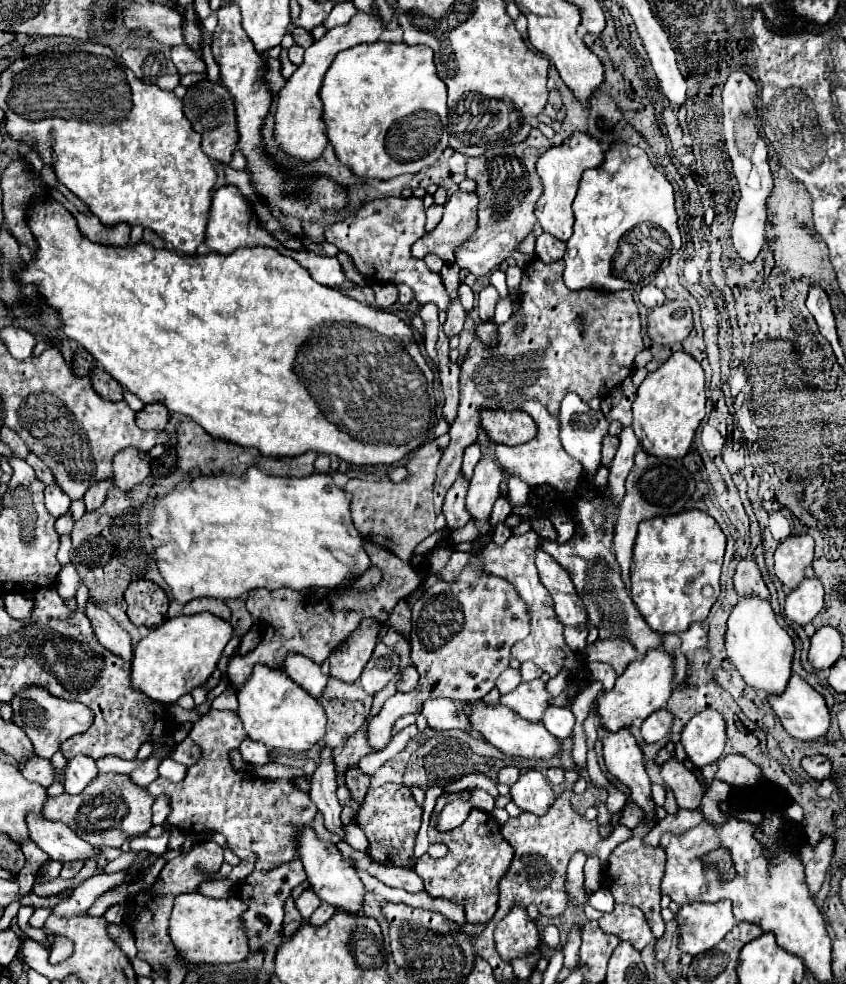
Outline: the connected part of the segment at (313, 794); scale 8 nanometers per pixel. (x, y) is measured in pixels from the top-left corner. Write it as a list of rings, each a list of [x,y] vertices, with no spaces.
[[[330,749],[322,751],[322,761],[316,767],[312,775],[312,789],[310,789],[310,799],[318,807],[318,811],[324,817],[324,825],[330,833],[336,833],[344,841],[344,825],[340,821],[342,805],[336,799],[336,773],[334,773],[334,763],[332,763],[332,753]]]

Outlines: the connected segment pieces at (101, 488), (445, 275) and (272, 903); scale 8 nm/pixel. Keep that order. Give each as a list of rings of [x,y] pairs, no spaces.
[[[102,481],[102,483],[96,483],[94,487],[90,487],[90,489],[86,491],[86,495],[84,495],[86,511],[94,511],[94,509],[98,509],[98,507],[104,503],[106,491],[108,491],[110,485],[112,485],[112,481]]]
[[[454,263],[454,265],[444,265],[444,267],[442,267],[440,277],[442,277],[446,289],[458,289],[458,285],[460,285],[458,273],[460,273],[460,267],[458,267],[456,263]]]
[[[294,857],[290,863],[282,863],[270,871],[254,869],[246,879],[238,881],[234,887],[234,895],[248,903],[246,913],[242,913],[242,929],[248,937],[250,955],[254,951],[266,951],[268,947],[278,947],[282,943],[282,927],[284,927],[284,903],[290,897],[292,889],[306,881],[306,873],[302,861]]]

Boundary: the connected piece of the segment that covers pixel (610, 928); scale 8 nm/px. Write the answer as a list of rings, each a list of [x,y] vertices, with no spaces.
[[[616,905],[614,911],[600,917],[600,929],[618,935],[622,941],[632,941],[636,949],[644,949],[652,941],[652,931],[642,911],[634,905]]]

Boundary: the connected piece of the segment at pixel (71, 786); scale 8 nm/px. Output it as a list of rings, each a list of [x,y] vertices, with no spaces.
[[[86,755],[72,757],[66,765],[66,781],[64,781],[66,793],[70,793],[70,795],[80,793],[96,775],[98,775],[98,767],[96,767],[94,759],[90,759]]]

